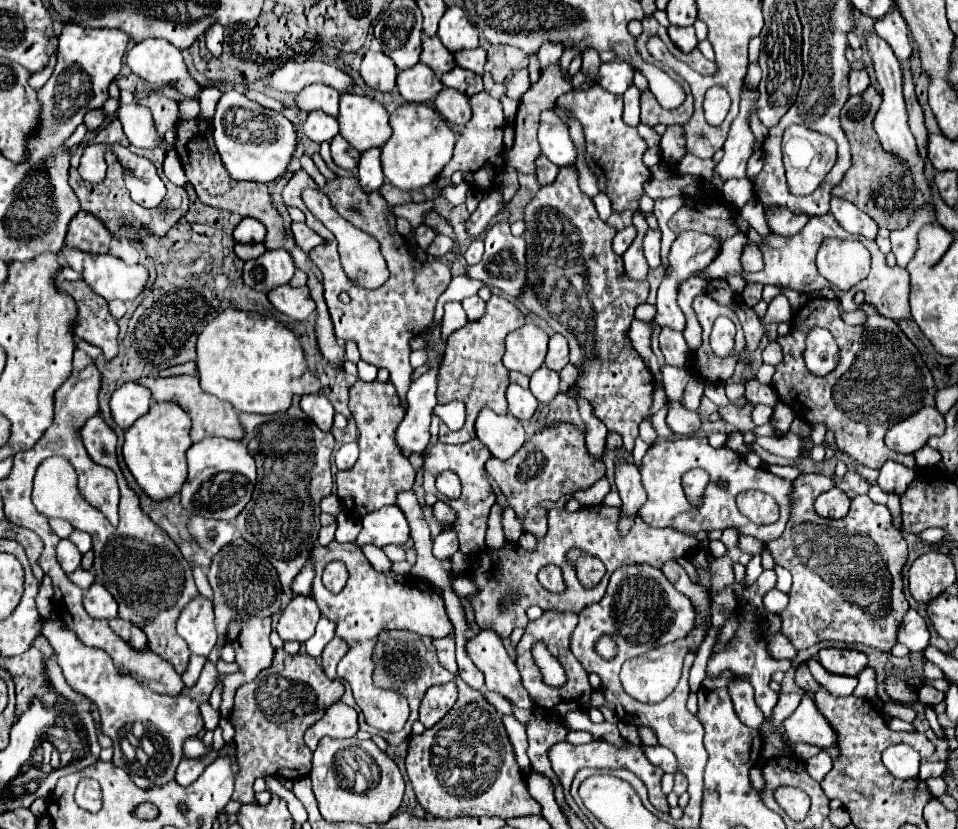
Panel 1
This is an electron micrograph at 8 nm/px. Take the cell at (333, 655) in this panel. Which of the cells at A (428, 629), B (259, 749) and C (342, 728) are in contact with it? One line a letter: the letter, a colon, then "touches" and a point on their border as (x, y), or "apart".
A: touches (342, 639)
B: touches (322, 669)
C: apart

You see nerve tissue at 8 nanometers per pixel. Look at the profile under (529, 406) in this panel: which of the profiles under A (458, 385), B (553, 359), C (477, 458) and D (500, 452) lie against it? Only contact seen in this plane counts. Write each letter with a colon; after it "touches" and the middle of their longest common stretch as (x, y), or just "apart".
A: touches (506, 398)
B: apart
C: apart
D: touches (514, 416)

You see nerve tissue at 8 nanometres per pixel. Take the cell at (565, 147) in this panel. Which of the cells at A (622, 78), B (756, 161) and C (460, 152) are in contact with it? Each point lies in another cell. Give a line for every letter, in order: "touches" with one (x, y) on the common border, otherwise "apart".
A: apart
B: apart
C: apart

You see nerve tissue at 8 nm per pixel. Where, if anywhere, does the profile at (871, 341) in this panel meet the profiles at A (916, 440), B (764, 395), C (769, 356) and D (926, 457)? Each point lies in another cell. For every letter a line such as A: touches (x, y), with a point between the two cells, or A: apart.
A: touches (901, 421)
B: touches (775, 392)
C: touches (782, 352)
D: touches (915, 462)

